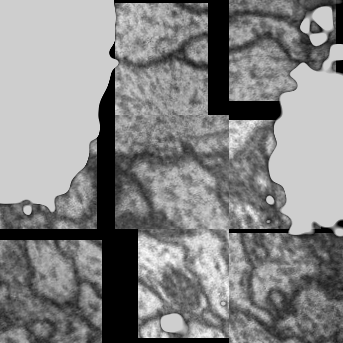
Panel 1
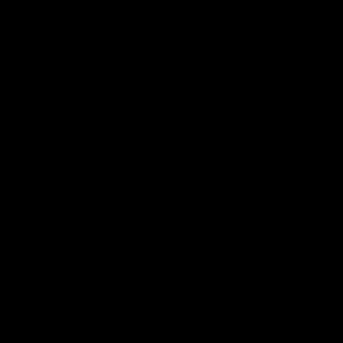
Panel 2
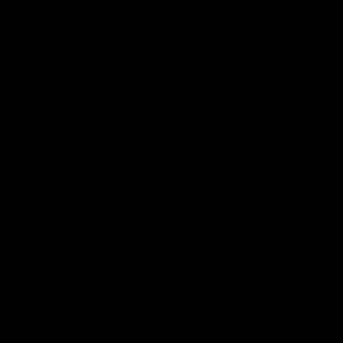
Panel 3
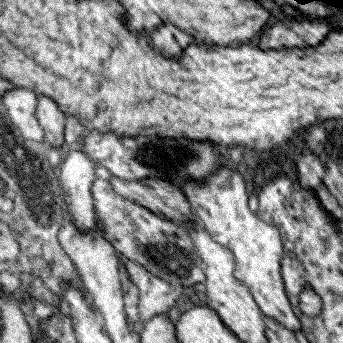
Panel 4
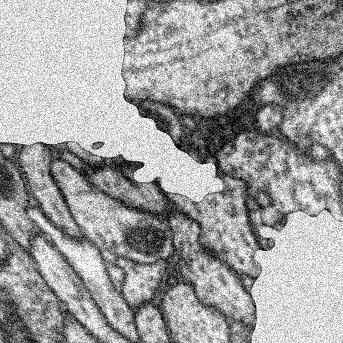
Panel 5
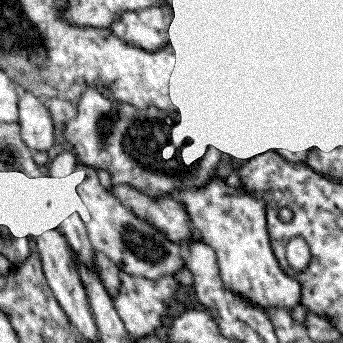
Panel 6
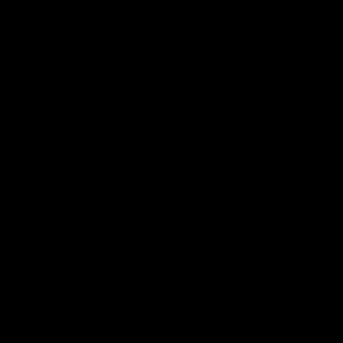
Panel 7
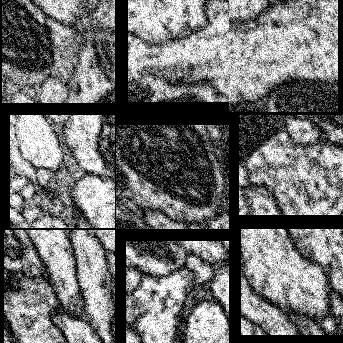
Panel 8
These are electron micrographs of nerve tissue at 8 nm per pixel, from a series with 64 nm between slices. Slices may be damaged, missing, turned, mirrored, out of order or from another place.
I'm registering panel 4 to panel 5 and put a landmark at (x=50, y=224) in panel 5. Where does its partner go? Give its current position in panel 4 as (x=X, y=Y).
(x=75, y=243)

